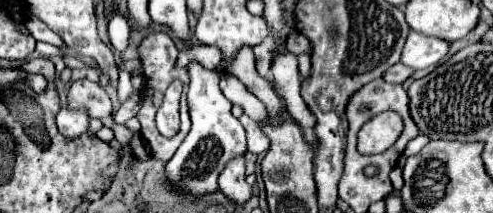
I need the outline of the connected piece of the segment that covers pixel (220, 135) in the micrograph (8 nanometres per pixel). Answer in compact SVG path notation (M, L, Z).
M190 61L186 69L190 75L188 107L192 129L168 163L168 179L172 185L180 185L186 193L208 195L218 191L218 175L222 173L226 163L232 157L246 153L246 133L240 121L230 113L232 103L222 95L218 87L218 73L206 69L198 61Z

